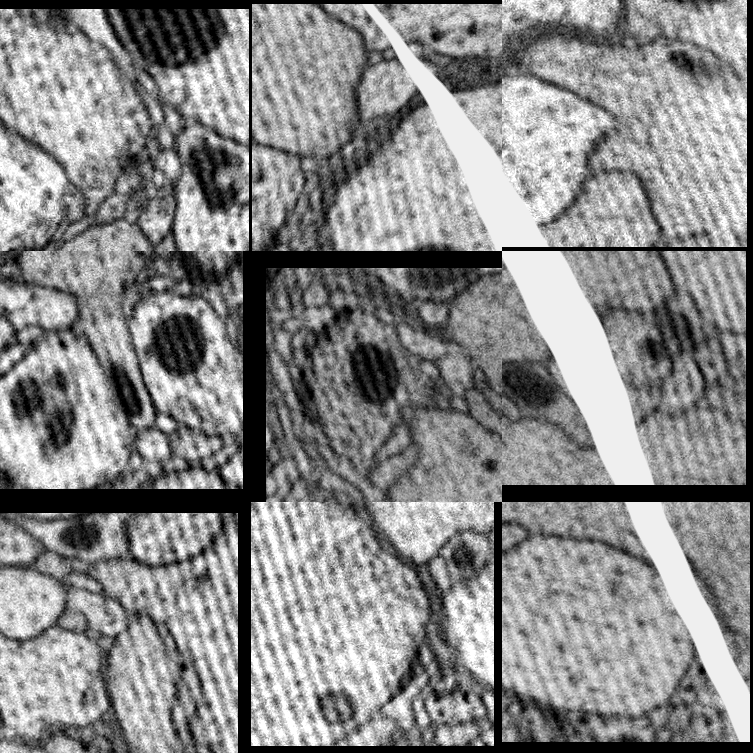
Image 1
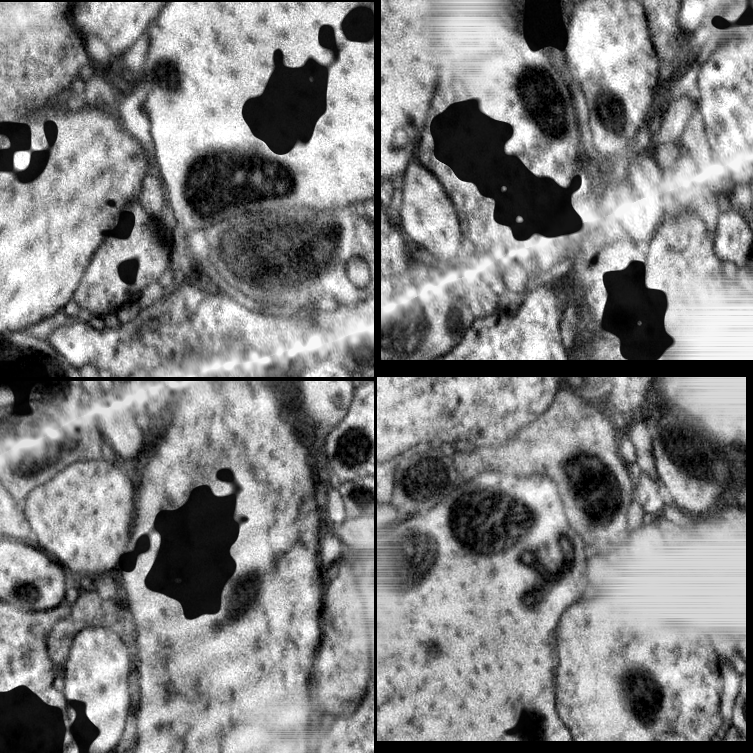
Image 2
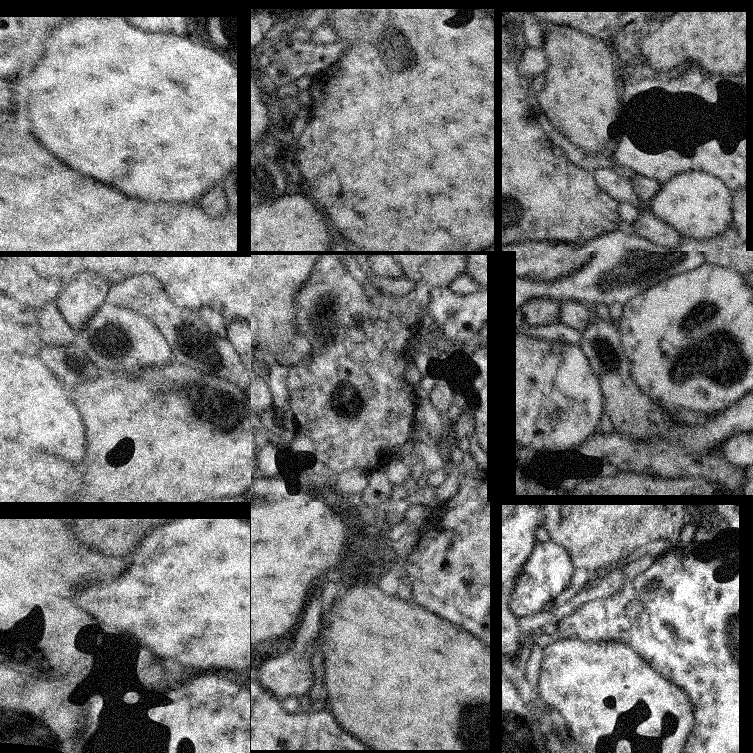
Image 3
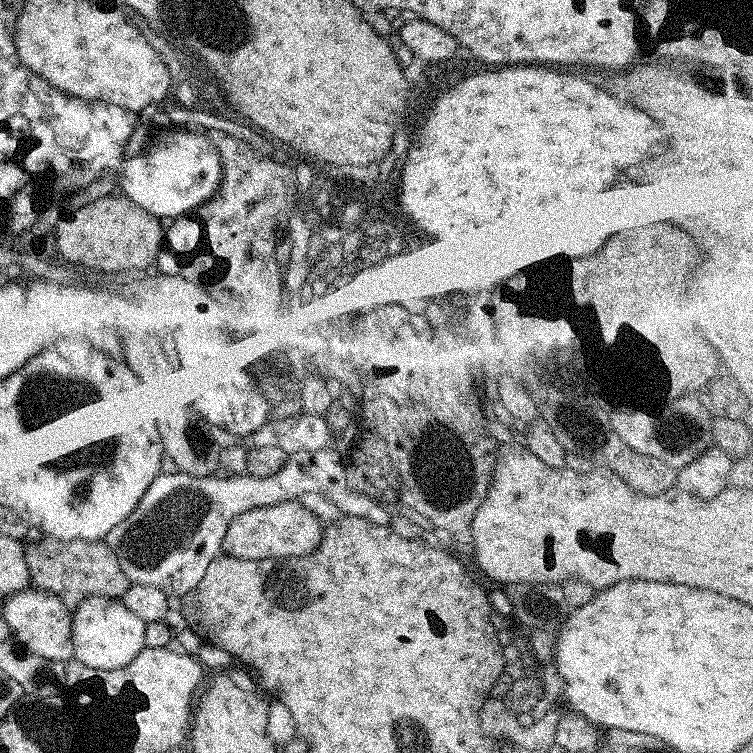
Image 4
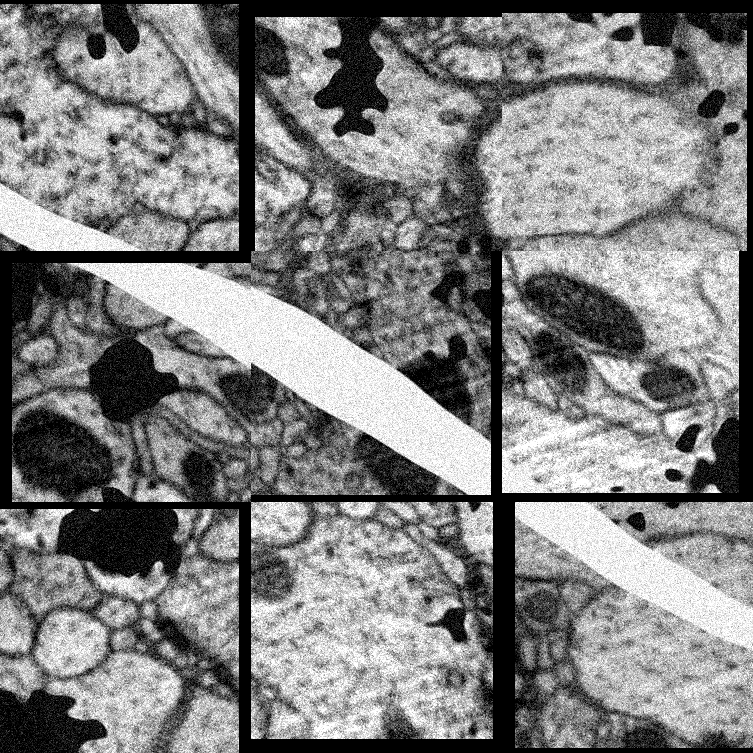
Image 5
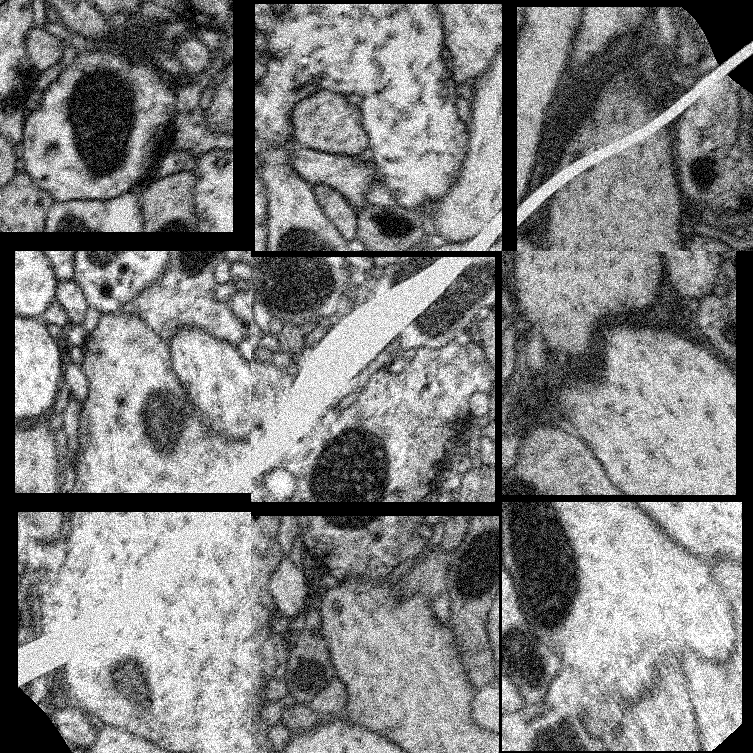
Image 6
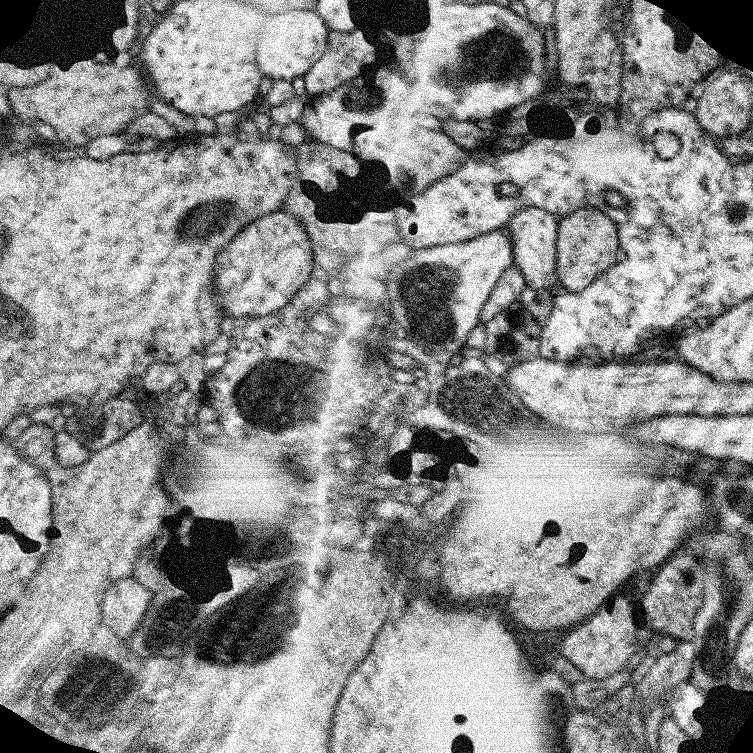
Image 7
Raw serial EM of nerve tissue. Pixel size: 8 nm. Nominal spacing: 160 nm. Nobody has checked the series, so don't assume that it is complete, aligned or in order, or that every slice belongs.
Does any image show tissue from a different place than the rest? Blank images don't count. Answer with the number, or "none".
2

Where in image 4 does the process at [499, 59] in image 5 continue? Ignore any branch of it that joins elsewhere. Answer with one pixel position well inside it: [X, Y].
[426, 41]

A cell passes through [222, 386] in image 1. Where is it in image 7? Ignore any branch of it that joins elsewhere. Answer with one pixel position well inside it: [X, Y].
[700, 235]

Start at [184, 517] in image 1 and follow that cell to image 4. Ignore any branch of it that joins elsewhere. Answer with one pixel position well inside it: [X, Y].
[290, 530]

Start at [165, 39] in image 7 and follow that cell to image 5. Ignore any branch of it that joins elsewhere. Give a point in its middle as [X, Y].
[117, 712]

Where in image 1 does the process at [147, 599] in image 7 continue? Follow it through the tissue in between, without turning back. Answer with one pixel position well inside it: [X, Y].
[684, 388]

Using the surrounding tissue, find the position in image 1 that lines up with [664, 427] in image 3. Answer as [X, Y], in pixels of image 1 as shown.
[78, 339]

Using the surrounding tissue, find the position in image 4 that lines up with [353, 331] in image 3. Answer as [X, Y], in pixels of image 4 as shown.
[409, 450]

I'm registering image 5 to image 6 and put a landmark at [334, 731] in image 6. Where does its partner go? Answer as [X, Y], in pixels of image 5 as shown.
[613, 622]

